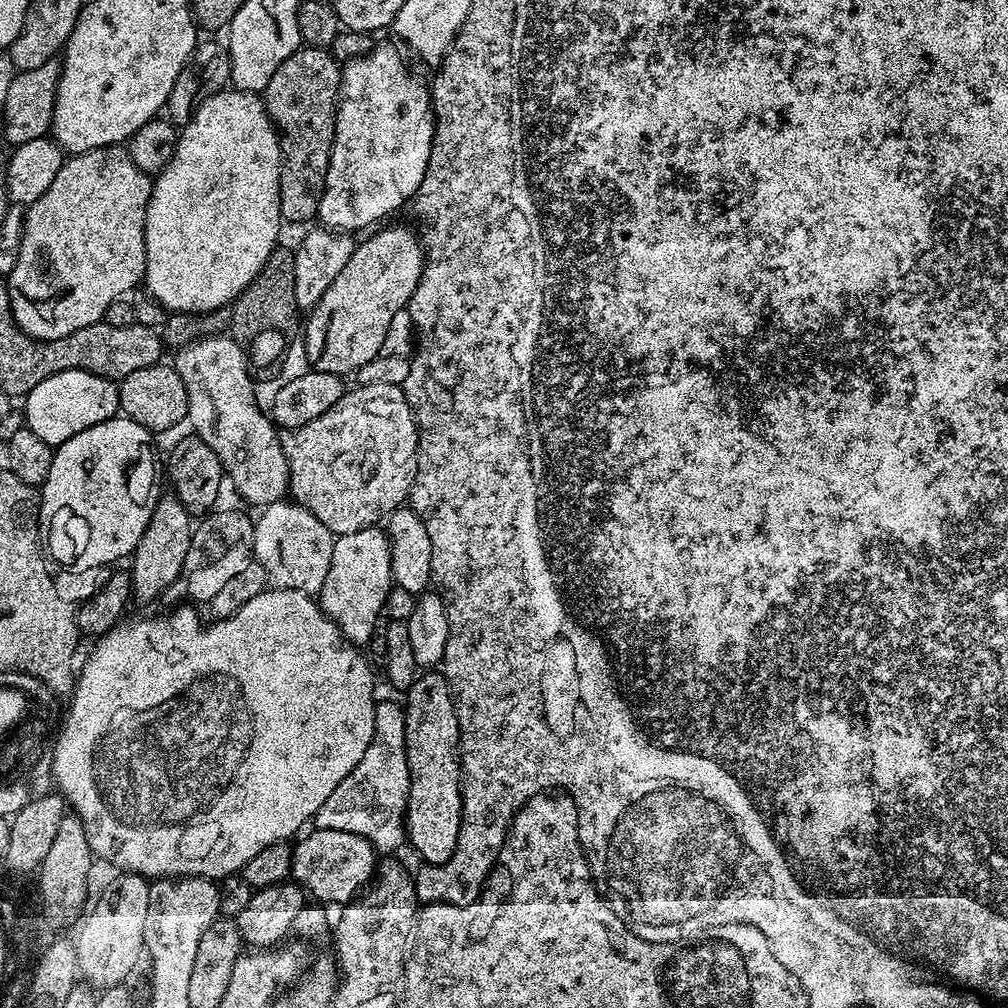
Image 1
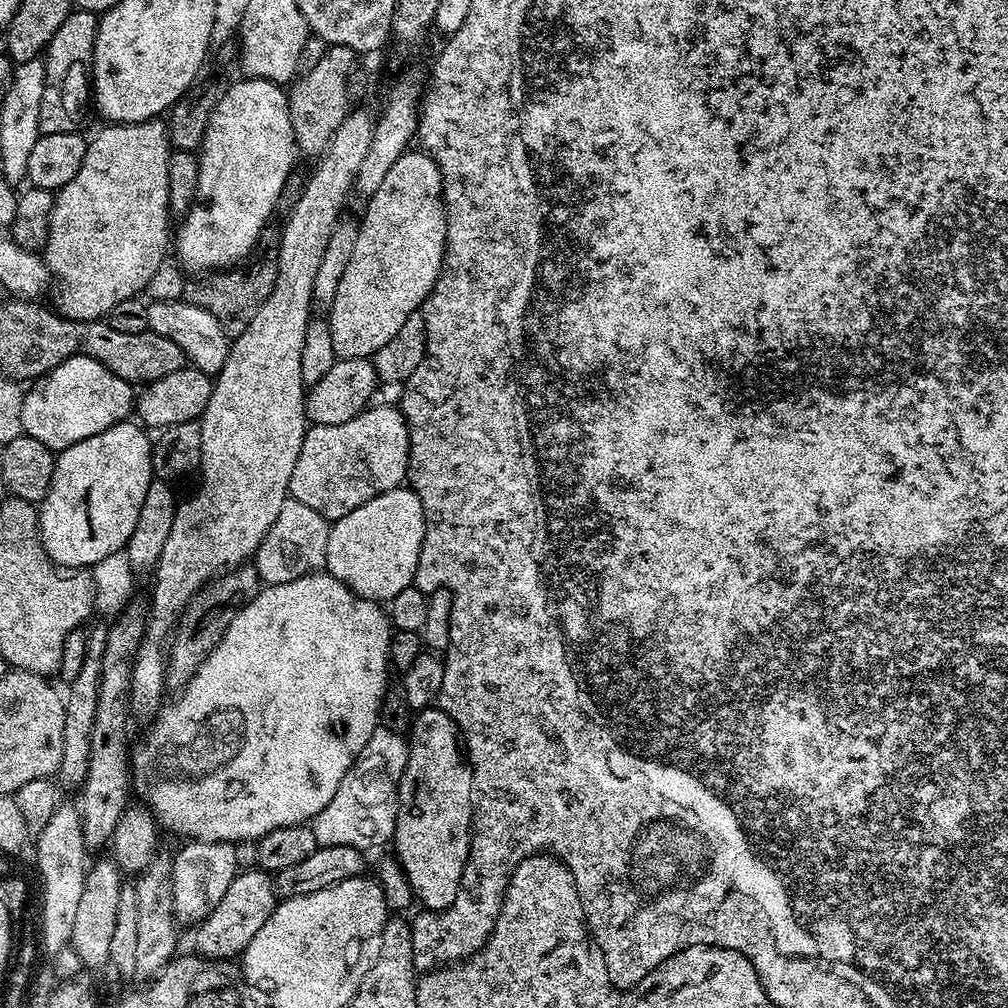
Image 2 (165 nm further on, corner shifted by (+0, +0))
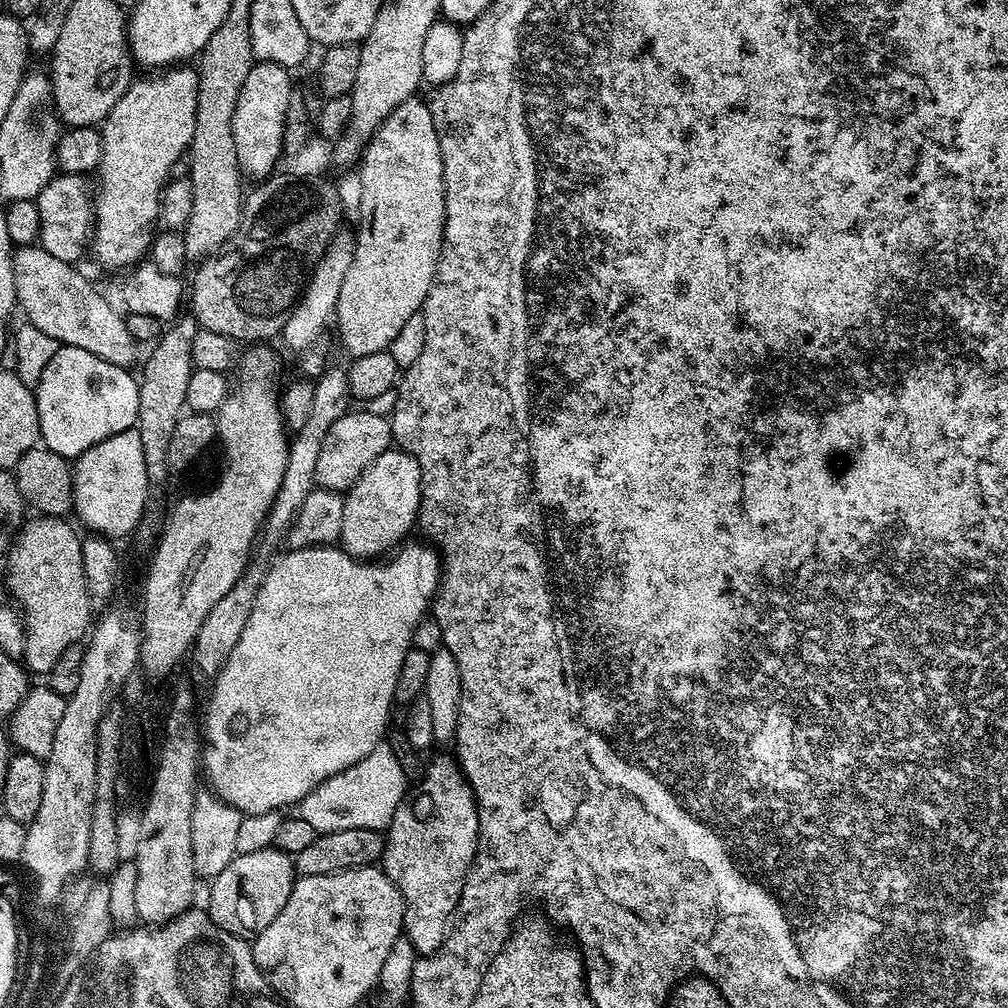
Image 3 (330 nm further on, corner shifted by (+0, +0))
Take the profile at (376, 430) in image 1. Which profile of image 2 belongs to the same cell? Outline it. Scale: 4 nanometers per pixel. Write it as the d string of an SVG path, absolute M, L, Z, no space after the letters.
M367 407L350 422L338 422L338 426L313 424L305 431L302 454L298 454L294 474L290 474L288 491L291 499L333 522L370 499L401 487L408 475L409 454L408 423L399 407Z

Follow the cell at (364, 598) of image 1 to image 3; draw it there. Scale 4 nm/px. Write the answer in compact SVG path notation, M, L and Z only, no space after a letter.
M412 453L406 458L374 458L374 462L363 471L352 487L344 496L342 514L342 530L340 531L340 544L345 552L355 556L356 559L370 560L382 553L395 542L401 543L404 537L417 523L421 504L421 478L420 464Z

